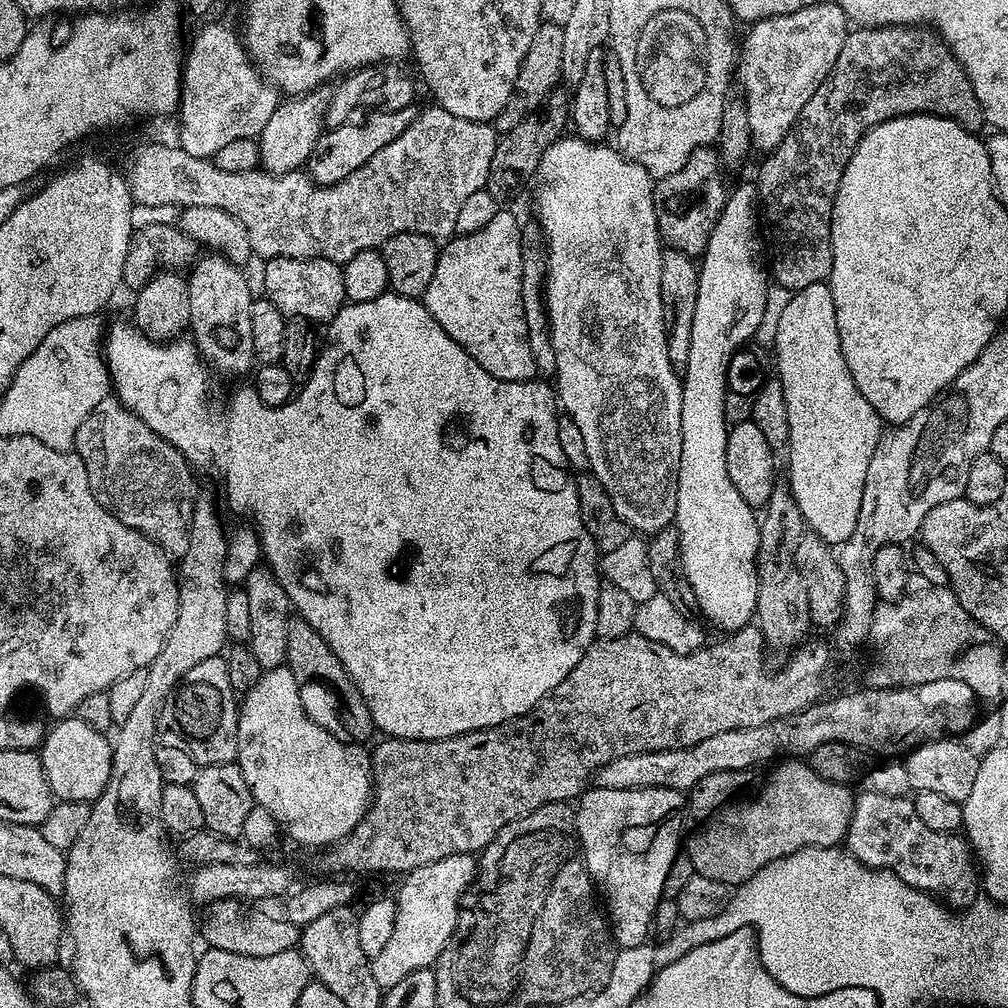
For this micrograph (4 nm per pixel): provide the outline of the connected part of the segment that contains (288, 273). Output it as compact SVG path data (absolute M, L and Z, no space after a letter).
M279 256L267 261L264 267L264 292L266 299L278 306L285 317L297 320L331 322L340 313L346 301L346 286L342 286L343 267L326 258L286 258Z

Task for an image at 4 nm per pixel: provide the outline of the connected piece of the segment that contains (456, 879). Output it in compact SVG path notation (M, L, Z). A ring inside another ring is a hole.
M467 852L450 854L450 858L438 858L438 862L418 866L401 879L404 881L400 884L400 893L395 893L394 896L394 930L390 933L385 948L370 960L374 982L378 982L381 990L398 986L398 982L402 982L406 974L414 974L414 970L432 968L435 965L446 942L450 942L456 932L464 893L473 887L477 876L477 857Z

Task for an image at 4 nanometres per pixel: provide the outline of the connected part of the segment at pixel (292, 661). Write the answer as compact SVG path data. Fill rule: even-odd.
M293 619L288 626L286 654L288 655L286 666L294 674L296 681L300 685L316 681L328 687L337 696L340 716L344 724L348 724L348 732L352 732L352 736L363 736L366 742L371 741L377 727L370 718L370 706L366 706L366 698L362 698L362 690L358 690L350 674L346 674L346 666L342 664L338 654L334 654L334 650L326 646L326 638L322 638L322 634L318 634L318 630L314 630L314 626L310 626L306 621Z

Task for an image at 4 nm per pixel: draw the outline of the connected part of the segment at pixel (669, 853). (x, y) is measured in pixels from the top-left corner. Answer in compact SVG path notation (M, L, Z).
M592 786L578 797L574 831L580 855L602 897L612 938L620 948L649 943L654 910L665 899L666 874L682 848L685 812L685 793L673 788L606 790Z

